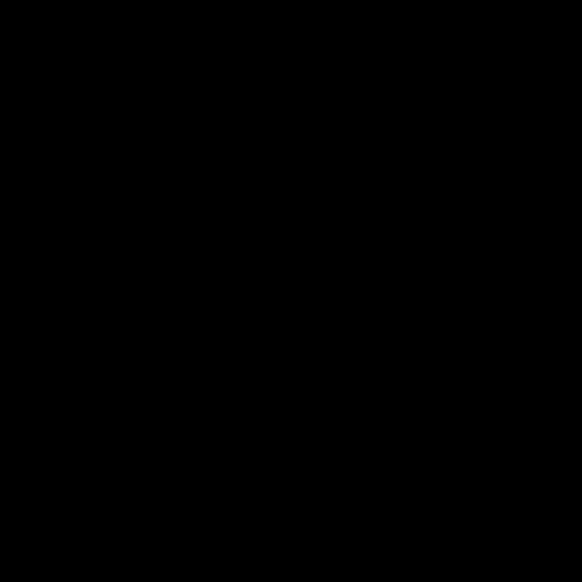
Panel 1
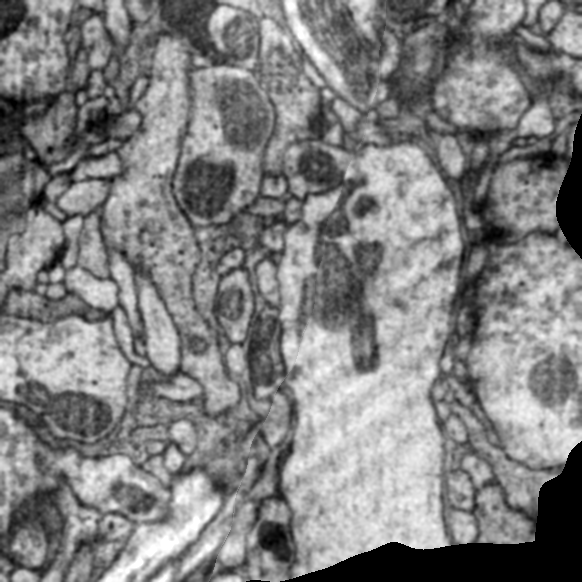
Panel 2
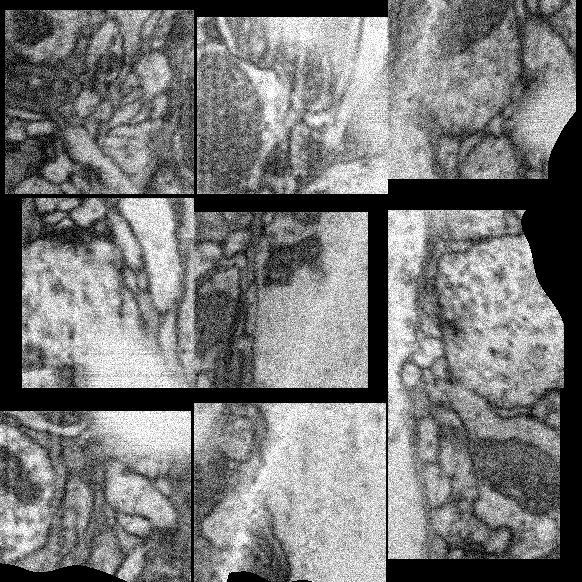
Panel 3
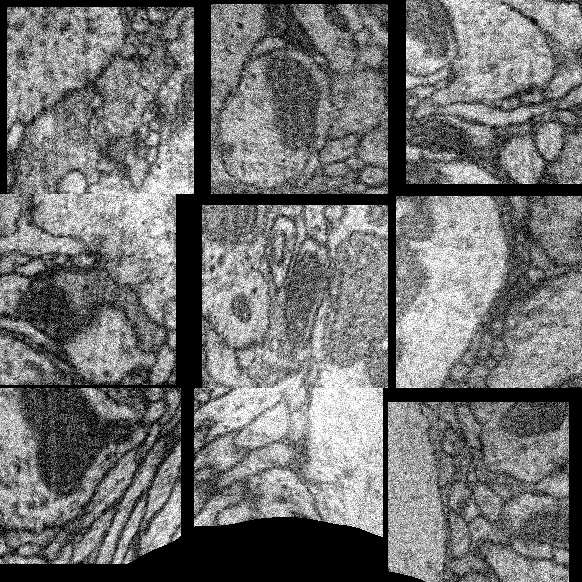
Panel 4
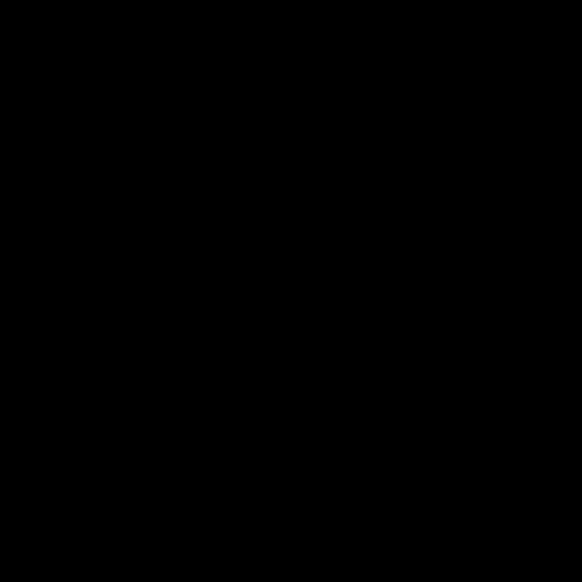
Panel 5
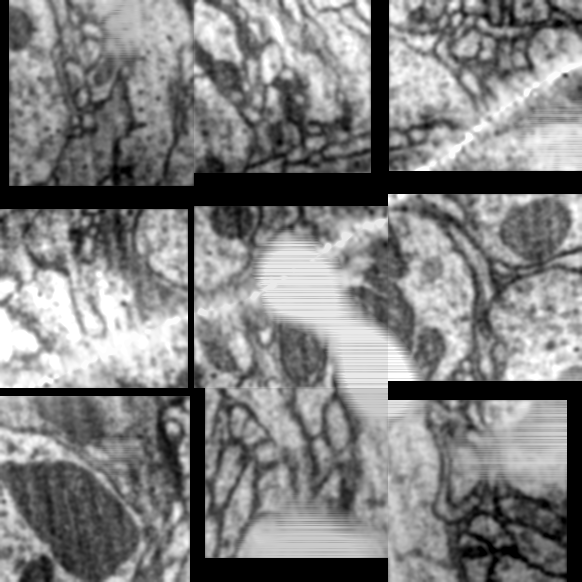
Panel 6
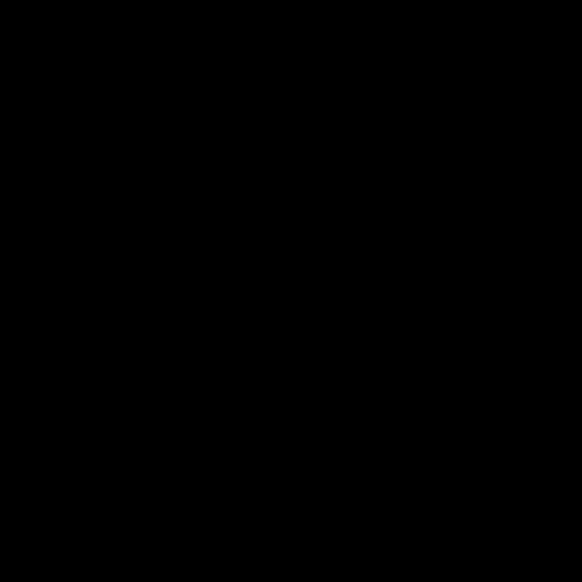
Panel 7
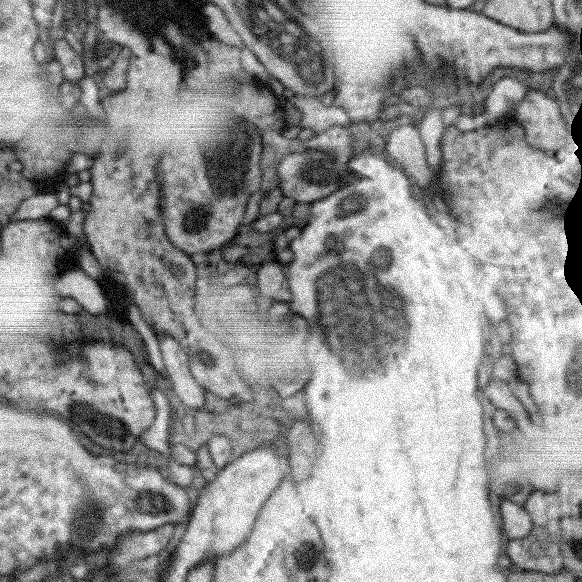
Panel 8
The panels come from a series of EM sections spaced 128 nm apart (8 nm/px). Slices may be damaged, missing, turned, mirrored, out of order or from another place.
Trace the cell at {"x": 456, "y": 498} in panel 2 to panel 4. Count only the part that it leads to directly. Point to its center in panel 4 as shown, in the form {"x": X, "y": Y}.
{"x": 460, "y": 498}

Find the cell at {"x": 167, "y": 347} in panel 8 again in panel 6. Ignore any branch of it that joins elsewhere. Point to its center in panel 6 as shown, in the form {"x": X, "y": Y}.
{"x": 265, "y": 401}

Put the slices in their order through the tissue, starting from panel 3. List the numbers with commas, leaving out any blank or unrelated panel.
3, 2, 8, 4, 6

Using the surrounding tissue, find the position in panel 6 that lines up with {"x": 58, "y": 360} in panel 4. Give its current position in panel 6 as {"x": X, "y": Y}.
{"x": 81, "y": 452}

